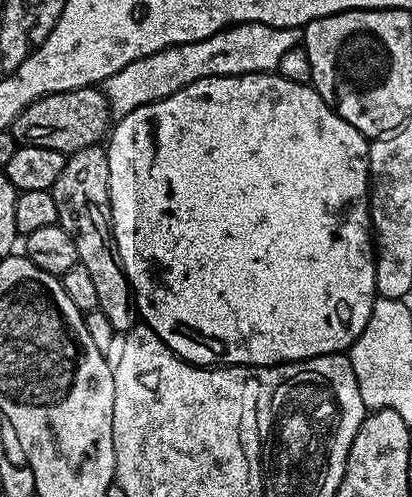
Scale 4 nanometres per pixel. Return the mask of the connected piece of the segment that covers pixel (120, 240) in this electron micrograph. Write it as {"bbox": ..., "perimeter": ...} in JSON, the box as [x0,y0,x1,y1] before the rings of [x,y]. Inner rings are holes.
{"bbox":[105,72,377,368],"perimeter":[[[275,72],[201,78],[157,102],[118,117],[105,147],[109,158],[111,234],[115,251],[131,284],[131,294],[142,323],[149,325],[169,350],[190,364],[252,364],[260,368],[334,352],[346,353],[357,342],[377,299],[377,248],[371,227],[367,166],[369,140],[349,126],[349,122],[345,122],[345,118],[341,118],[330,104],[326,104],[311,84],[289,82],[289,78]]]}

